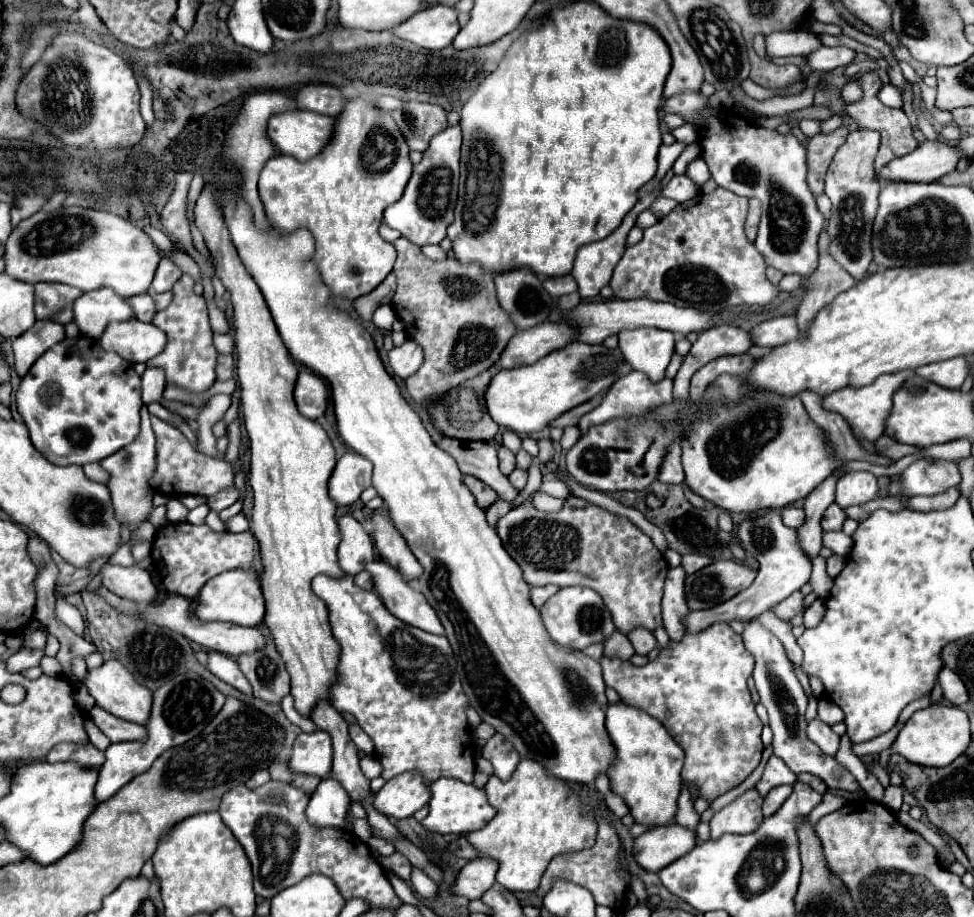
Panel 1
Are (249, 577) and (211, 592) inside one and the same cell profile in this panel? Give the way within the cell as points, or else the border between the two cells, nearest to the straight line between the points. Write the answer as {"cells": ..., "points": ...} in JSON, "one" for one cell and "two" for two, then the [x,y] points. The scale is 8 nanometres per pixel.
{"cells":"one","points":[[228,585]]}

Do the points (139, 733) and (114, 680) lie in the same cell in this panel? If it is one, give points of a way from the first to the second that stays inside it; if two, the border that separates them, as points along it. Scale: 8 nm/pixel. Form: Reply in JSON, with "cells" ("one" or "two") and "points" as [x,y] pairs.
{"cells":"two","points":[[96,706],[105,709],[111,715],[116,715],[119,719],[145,726]]}

